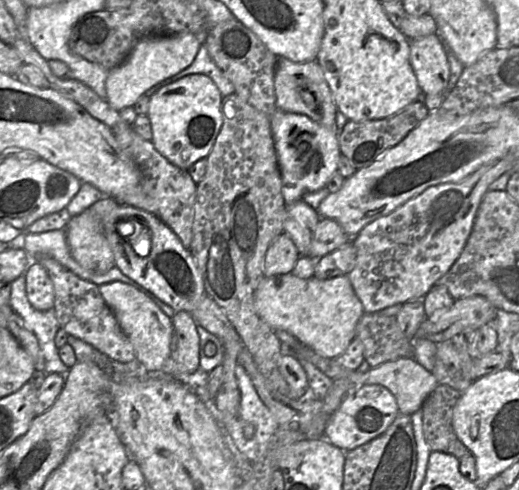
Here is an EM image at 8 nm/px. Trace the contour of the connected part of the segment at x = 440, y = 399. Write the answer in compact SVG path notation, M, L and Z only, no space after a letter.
M437 384L421 408L423 434L431 450L458 459L471 454L453 428L453 410L460 394L448 385Z

